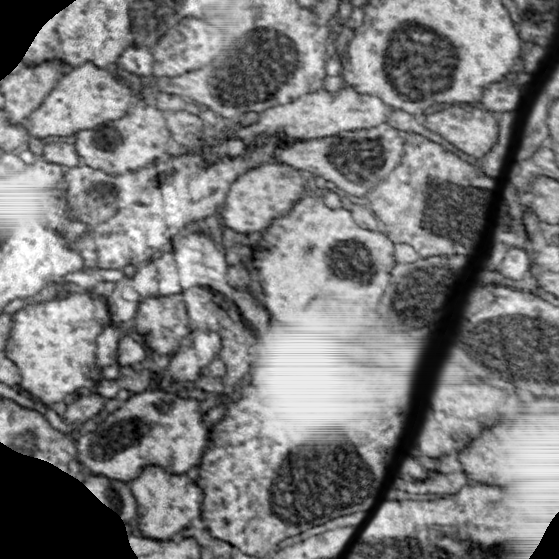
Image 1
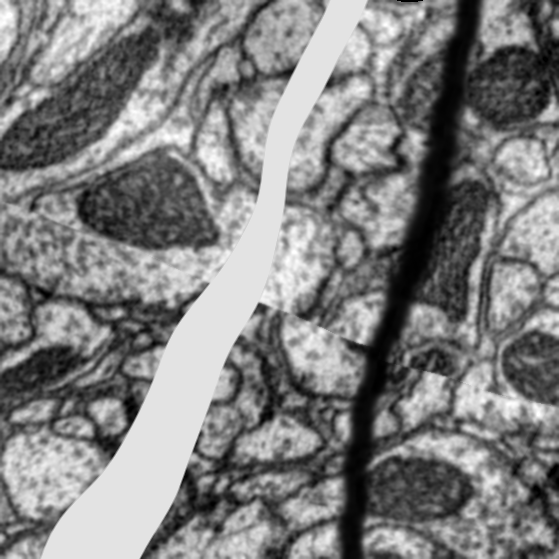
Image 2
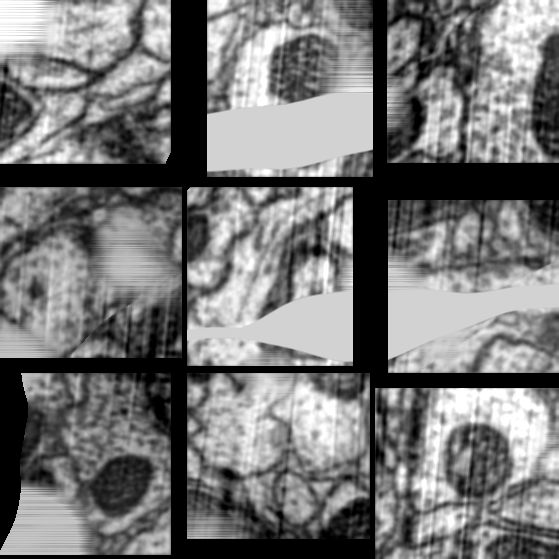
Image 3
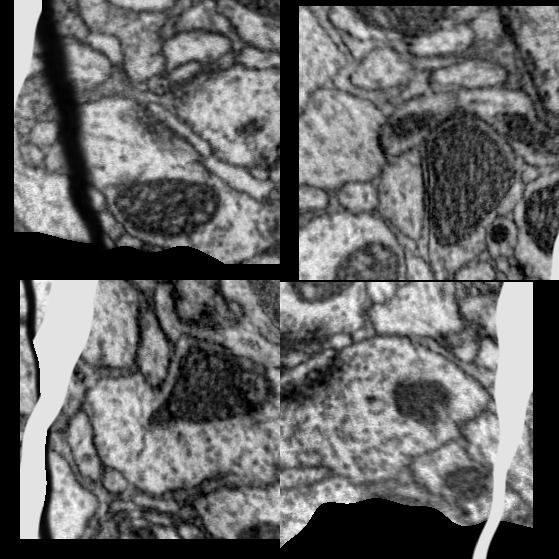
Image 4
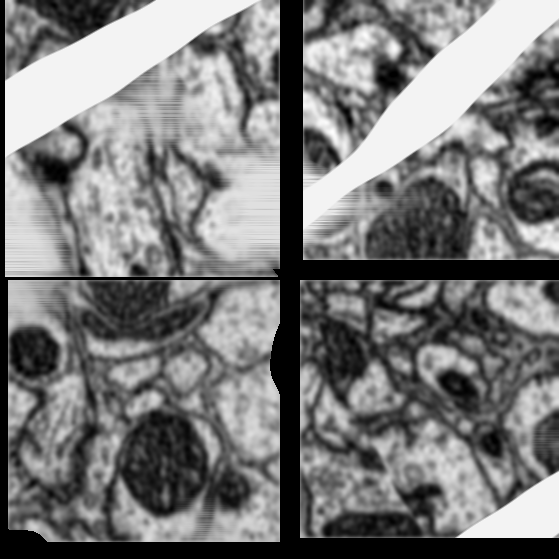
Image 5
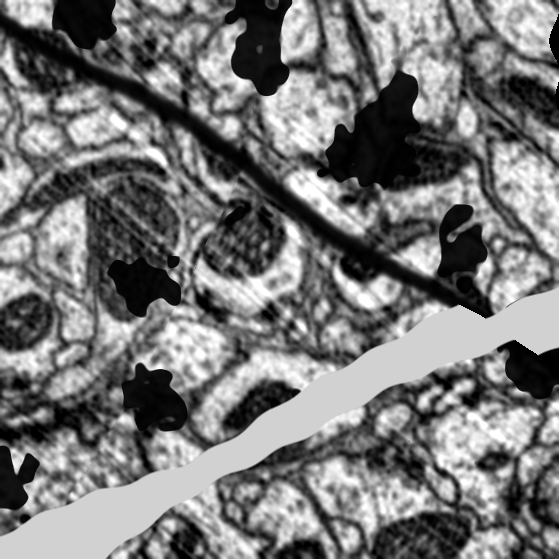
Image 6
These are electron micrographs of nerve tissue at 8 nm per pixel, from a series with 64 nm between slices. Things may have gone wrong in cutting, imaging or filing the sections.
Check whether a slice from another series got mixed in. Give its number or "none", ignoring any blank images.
none

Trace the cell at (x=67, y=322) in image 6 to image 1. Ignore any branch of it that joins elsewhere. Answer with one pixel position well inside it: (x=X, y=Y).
(x=326, y=112)

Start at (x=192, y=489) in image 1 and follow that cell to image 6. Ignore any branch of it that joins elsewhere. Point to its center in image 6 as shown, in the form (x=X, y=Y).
(x=521, y=272)

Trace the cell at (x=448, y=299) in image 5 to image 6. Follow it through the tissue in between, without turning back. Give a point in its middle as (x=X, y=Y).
(x=390, y=422)

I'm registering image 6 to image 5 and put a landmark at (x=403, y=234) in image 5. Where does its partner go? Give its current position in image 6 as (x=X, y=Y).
(x=145, y=248)

